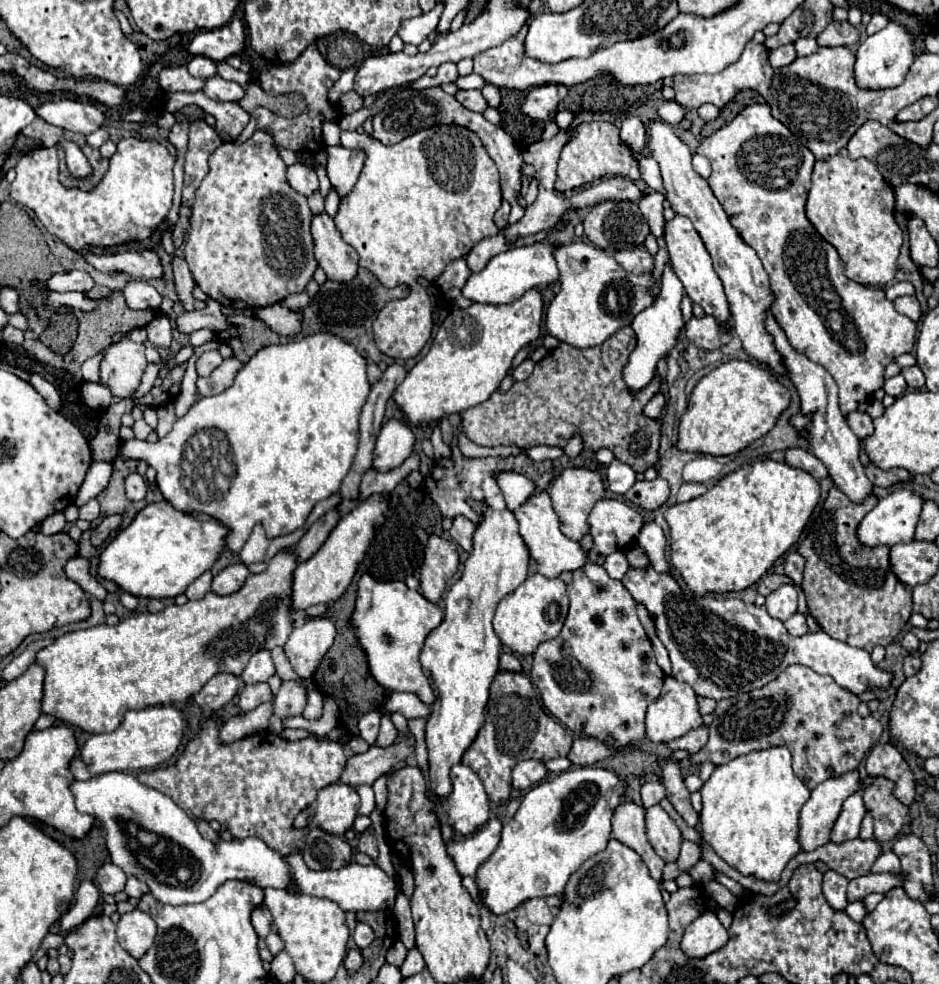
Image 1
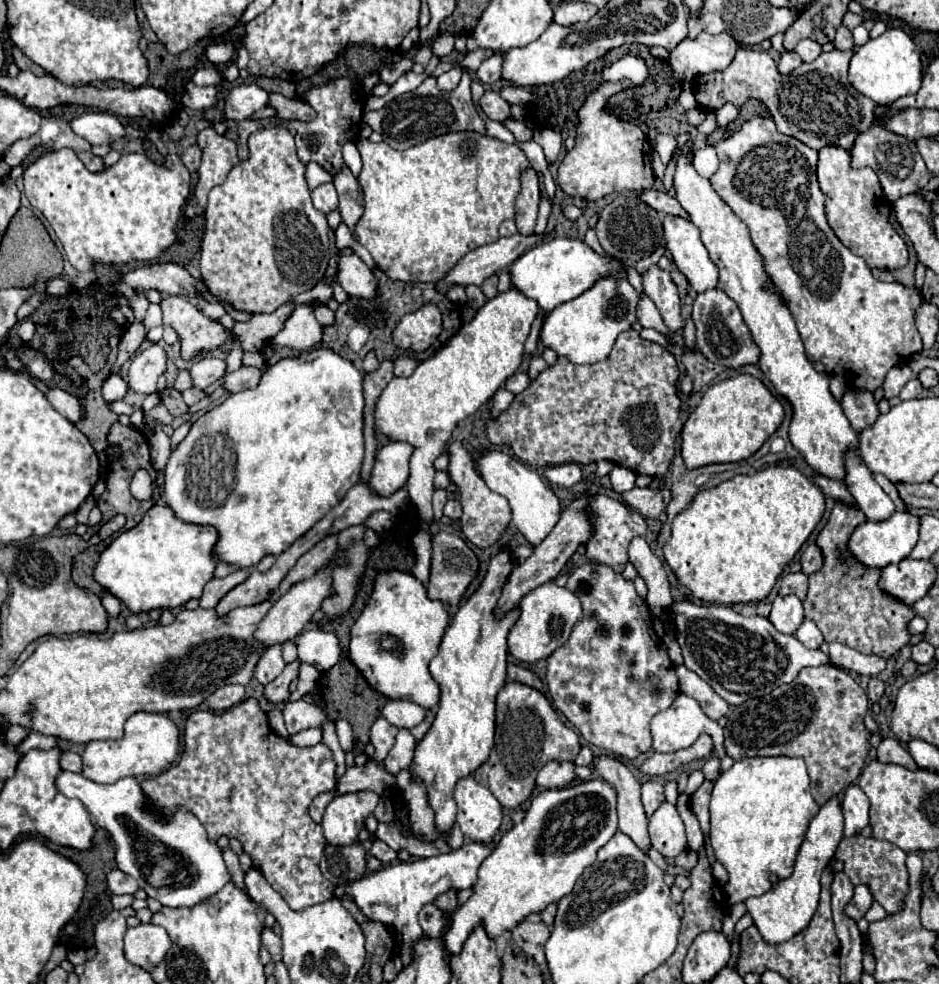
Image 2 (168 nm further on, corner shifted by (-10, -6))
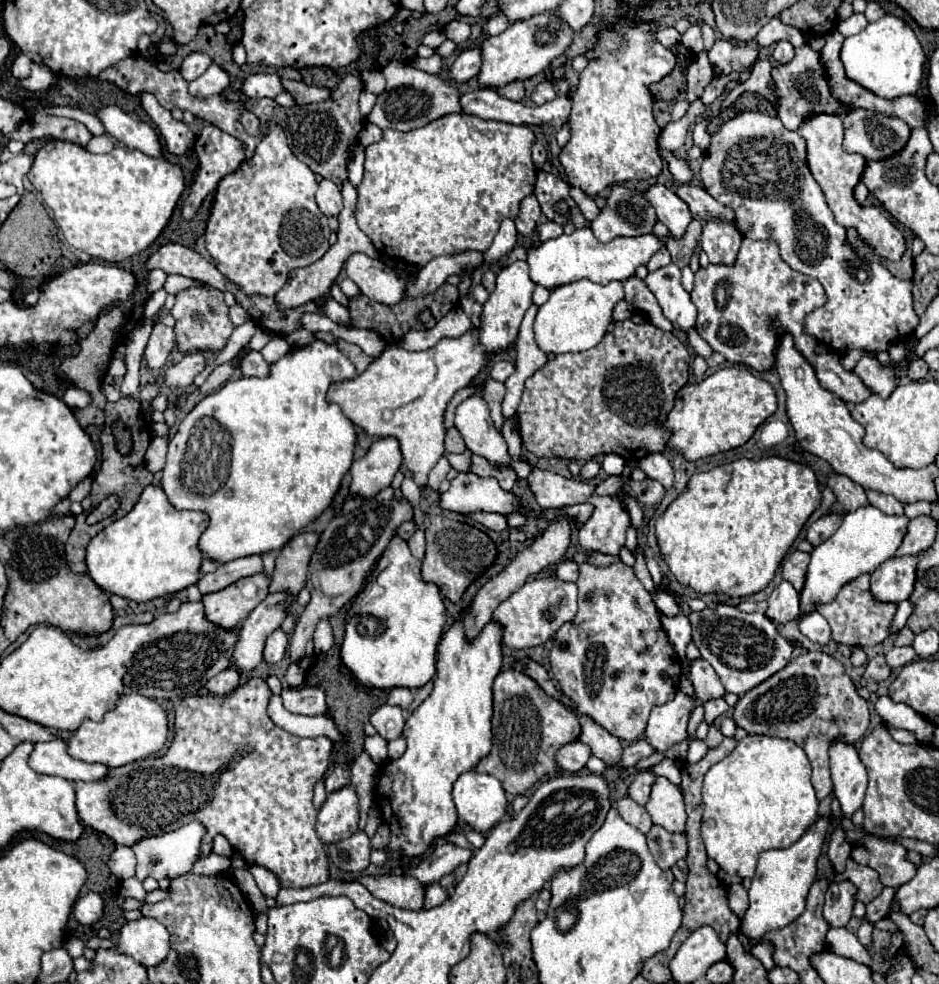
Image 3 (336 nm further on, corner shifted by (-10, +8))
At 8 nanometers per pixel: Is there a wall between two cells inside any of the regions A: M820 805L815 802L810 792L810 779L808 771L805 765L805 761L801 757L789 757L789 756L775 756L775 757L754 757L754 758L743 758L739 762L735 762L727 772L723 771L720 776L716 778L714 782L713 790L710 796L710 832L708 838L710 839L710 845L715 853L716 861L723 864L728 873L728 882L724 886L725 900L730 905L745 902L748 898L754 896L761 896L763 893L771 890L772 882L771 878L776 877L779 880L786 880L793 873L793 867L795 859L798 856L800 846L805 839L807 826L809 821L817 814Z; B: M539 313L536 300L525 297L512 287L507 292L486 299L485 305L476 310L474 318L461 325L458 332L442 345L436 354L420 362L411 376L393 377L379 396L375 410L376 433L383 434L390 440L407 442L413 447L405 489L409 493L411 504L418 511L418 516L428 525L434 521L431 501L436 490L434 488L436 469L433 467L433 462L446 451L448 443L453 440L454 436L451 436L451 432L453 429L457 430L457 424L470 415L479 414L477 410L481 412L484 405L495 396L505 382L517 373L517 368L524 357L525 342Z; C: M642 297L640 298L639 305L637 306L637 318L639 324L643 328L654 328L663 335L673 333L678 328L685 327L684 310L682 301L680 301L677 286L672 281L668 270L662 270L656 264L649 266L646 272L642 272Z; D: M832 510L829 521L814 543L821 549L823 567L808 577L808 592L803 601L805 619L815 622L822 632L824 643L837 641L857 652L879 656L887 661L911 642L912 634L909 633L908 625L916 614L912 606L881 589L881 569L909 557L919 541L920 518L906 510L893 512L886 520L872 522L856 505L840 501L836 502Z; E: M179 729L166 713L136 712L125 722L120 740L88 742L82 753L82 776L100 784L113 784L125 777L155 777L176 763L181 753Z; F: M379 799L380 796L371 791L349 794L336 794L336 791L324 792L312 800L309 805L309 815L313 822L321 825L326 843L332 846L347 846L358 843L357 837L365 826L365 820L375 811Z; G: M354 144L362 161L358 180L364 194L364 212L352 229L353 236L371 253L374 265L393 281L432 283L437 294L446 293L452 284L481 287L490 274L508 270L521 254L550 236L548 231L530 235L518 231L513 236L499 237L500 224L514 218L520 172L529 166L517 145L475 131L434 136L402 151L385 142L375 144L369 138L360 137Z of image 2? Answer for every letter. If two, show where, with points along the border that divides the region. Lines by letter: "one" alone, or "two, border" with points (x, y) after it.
A: one
B: one
C: two, border (643, 295), (654, 304), (670, 332)
D: two, border (868, 521), (861, 523), (850, 534), (848, 549), (866, 565), (880, 569)
E: one
F: two, border (336, 794), (326, 805), (320, 823)
G: two, border (499, 239), (469, 251), (436, 285)

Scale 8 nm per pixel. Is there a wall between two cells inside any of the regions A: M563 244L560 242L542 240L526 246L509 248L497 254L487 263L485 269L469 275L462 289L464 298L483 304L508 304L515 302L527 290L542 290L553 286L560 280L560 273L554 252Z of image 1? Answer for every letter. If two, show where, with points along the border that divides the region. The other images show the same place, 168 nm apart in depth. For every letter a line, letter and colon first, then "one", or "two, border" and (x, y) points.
A: one

